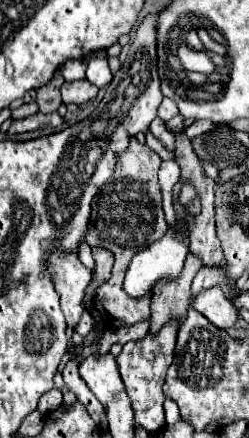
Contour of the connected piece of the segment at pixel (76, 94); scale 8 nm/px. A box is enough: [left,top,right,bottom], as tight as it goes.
[61,79,97,103]

